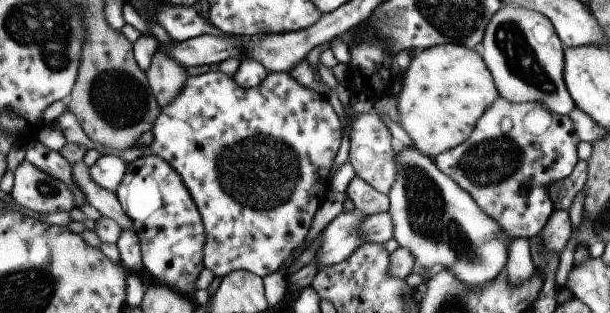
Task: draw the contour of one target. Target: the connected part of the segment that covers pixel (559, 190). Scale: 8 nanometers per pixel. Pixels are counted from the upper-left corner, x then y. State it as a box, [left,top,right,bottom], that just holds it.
[547,159,587,211]

